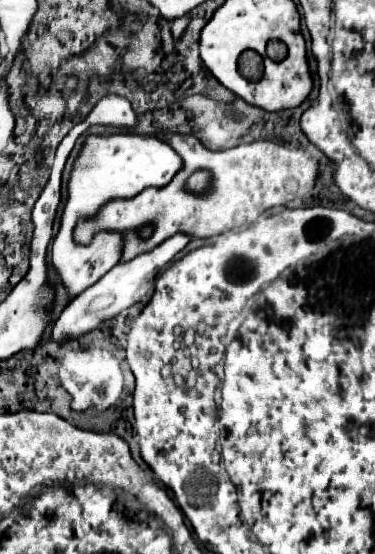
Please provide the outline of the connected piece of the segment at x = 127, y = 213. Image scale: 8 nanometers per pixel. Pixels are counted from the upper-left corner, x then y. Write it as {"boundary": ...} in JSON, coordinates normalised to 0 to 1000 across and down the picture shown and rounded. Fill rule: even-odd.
{"boundary":[[[448,244],[443,251],[464,273],[475,273],[496,305],[485,305],[464,327],[432,341],[389,341],[352,359],[283,366],[256,395],[208,403],[197,417],[197,431],[208,439],[229,442],[256,417],[320,417],[336,424],[325,471],[347,471],[469,421],[507,421],[523,431],[581,426],[584,433],[624,417],[672,410],[693,392],[741,388],[752,370],[768,363],[816,356],[853,319],[859,273],[843,265],[768,269],[725,255],[677,255],[603,273],[560,273],[507,244]],[[528,305],[560,305],[571,316],[565,341],[549,352],[517,352],[491,341],[496,319]],[[389,403],[411,403],[411,424],[400,431],[373,431],[368,413]]]}

